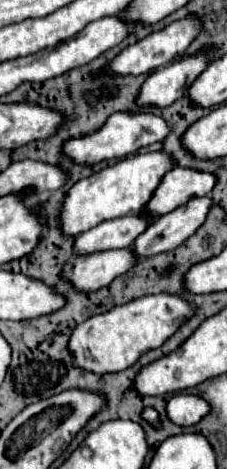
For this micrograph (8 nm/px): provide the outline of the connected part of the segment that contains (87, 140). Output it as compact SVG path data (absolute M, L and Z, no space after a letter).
M120 111L110 115L110 119L106 121L106 125L102 129L98 129L92 135L80 137L80 139L70 139L64 143L64 151L68 157L72 157L76 163L98 163L102 159L122 159L130 153L136 153L140 147L164 141L166 135L170 135L170 125L166 123L166 119L154 115L154 113L128 113L128 111Z

